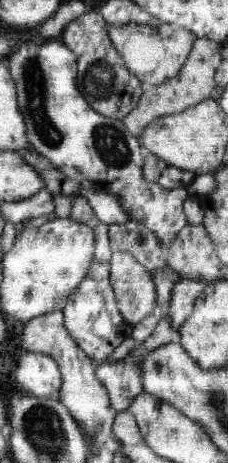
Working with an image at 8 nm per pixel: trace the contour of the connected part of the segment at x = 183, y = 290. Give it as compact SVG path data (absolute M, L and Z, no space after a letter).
M181 280L174 285L169 301L170 317L168 320L170 320L172 330L176 332L176 335L185 320L192 314L194 301L201 296L206 285L206 282L198 280Z

